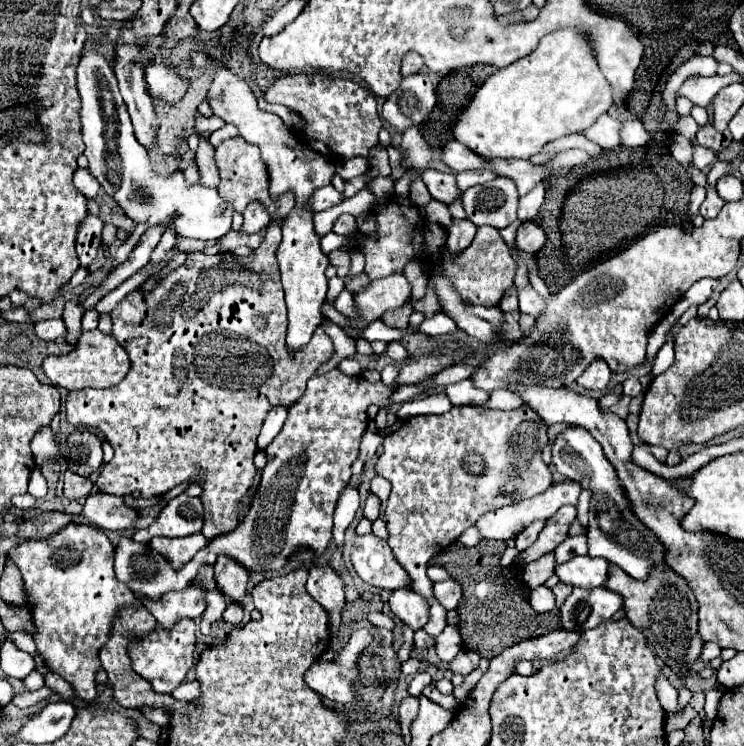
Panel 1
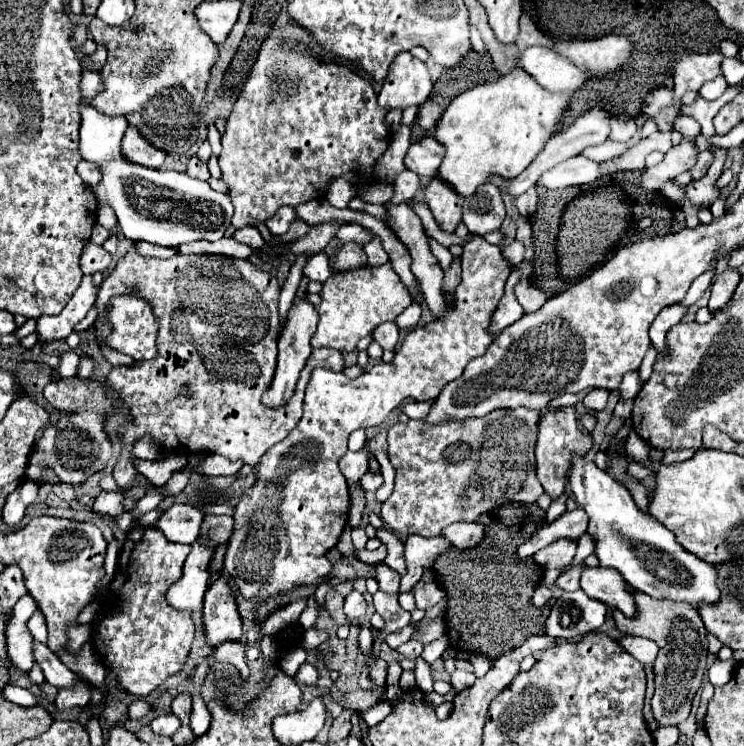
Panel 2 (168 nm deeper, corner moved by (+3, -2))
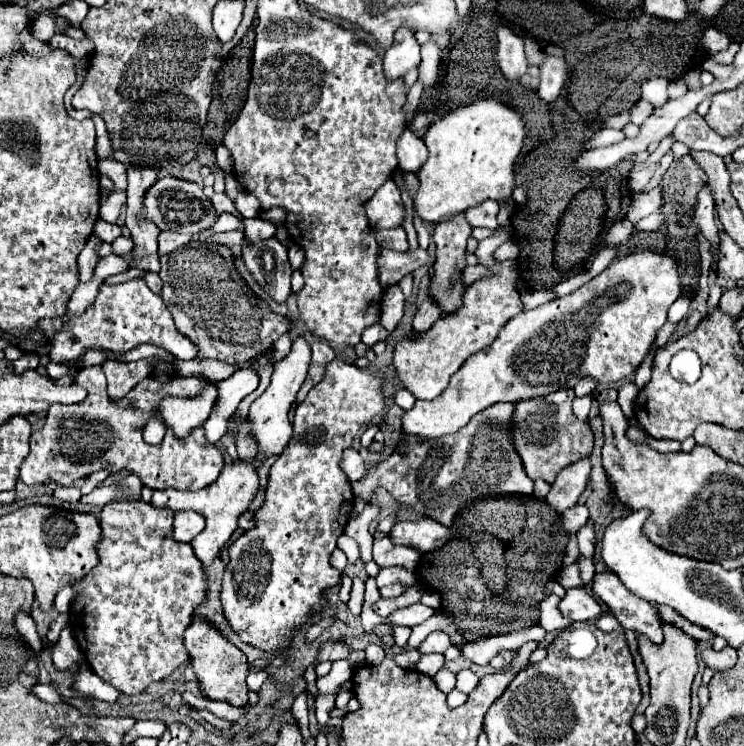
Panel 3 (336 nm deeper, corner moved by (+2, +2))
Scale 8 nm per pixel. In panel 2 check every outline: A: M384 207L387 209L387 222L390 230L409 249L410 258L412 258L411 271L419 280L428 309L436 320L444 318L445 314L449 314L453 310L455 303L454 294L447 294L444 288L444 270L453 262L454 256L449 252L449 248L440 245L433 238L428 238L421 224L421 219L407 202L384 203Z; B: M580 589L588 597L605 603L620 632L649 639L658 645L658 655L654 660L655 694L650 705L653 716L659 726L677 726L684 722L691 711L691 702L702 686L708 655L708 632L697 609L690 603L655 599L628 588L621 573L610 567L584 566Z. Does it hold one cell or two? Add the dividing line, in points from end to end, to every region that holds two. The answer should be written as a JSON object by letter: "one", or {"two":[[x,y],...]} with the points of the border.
{"A":{"two":[[428,238],[430,253],[443,270]]},"B":{"two":[[630,588],[629,594],[635,604],[635,613],[630,617],[615,607],[609,610]]}}

